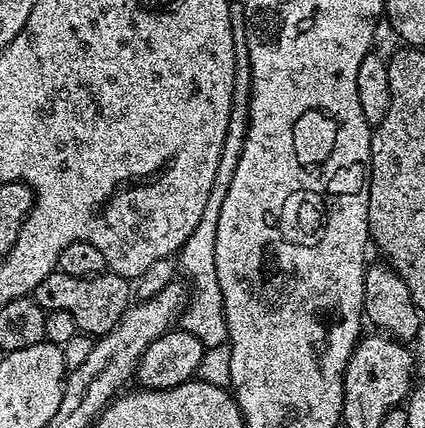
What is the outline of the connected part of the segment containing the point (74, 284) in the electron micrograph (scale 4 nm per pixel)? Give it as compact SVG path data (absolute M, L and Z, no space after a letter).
M57 270L42 278L42 282L38 282L34 299L37 306L43 308L45 312L66 310L66 314L71 314L74 318L81 333L99 338L114 330L122 314L130 307L130 284L125 277L107 270L88 277L71 277L70 274Z

